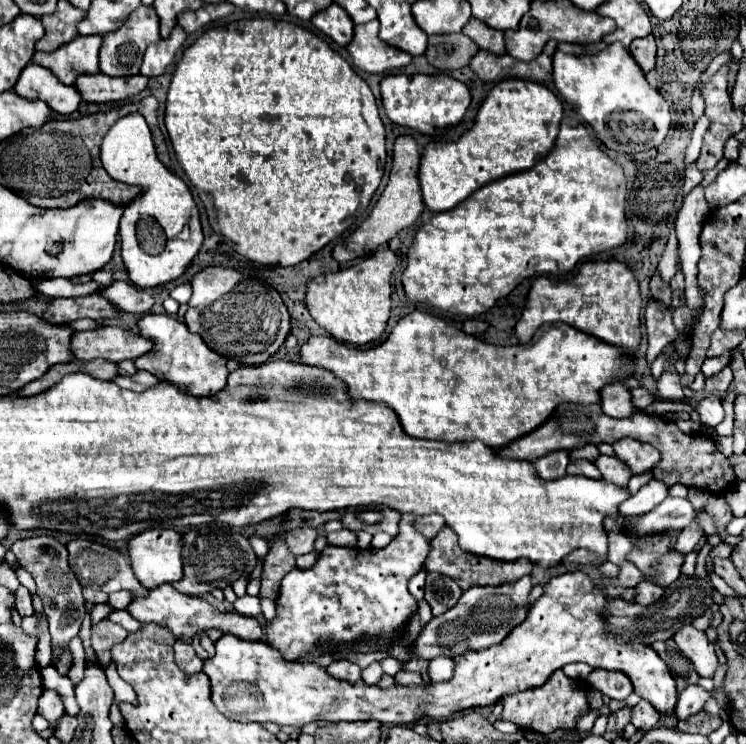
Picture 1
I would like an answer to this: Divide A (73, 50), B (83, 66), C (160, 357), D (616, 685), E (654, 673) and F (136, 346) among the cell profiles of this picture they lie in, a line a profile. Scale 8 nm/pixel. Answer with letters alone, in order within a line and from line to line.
A B
C
D
E
F

